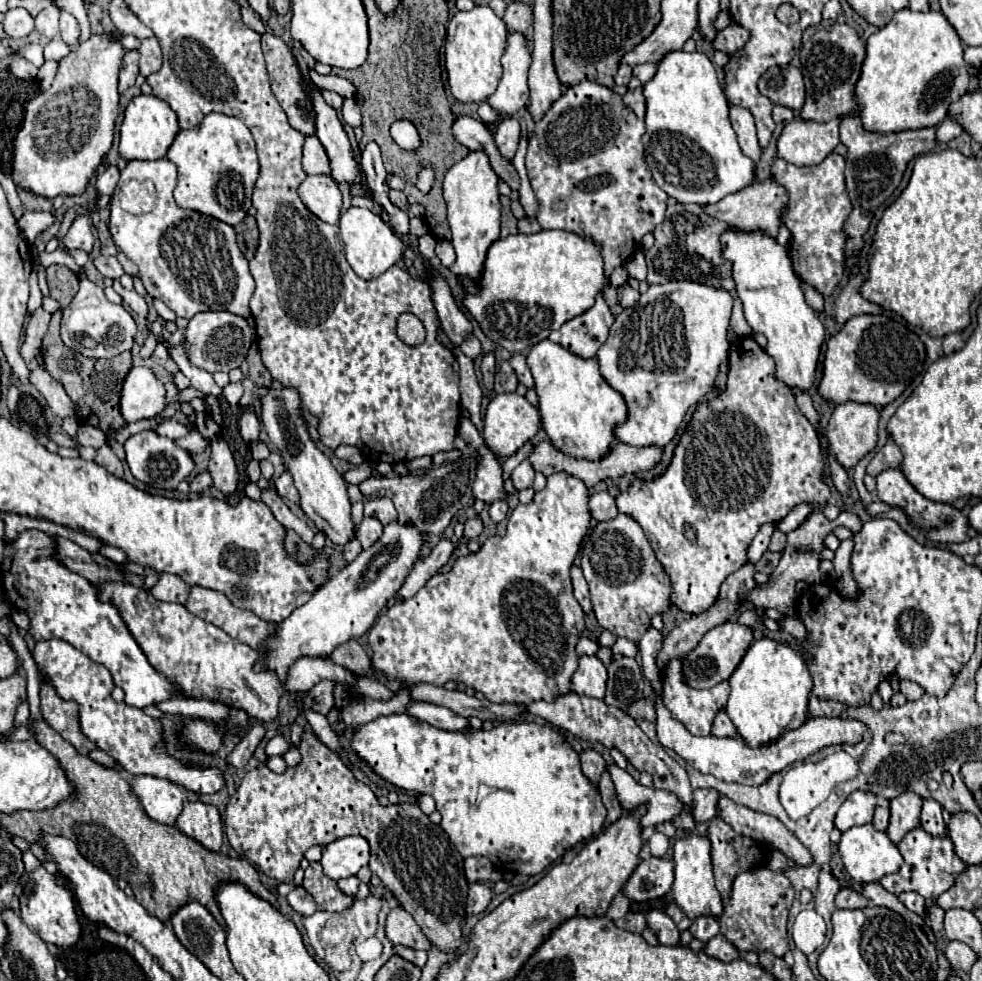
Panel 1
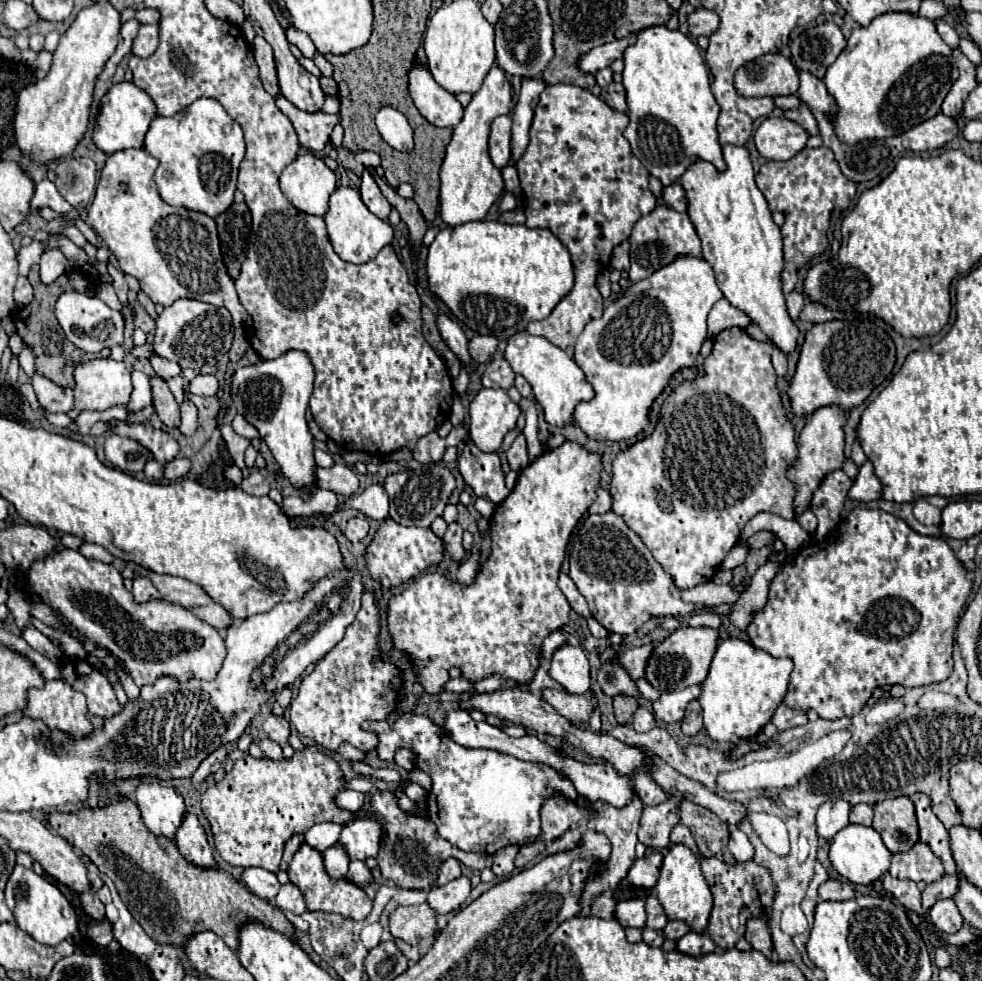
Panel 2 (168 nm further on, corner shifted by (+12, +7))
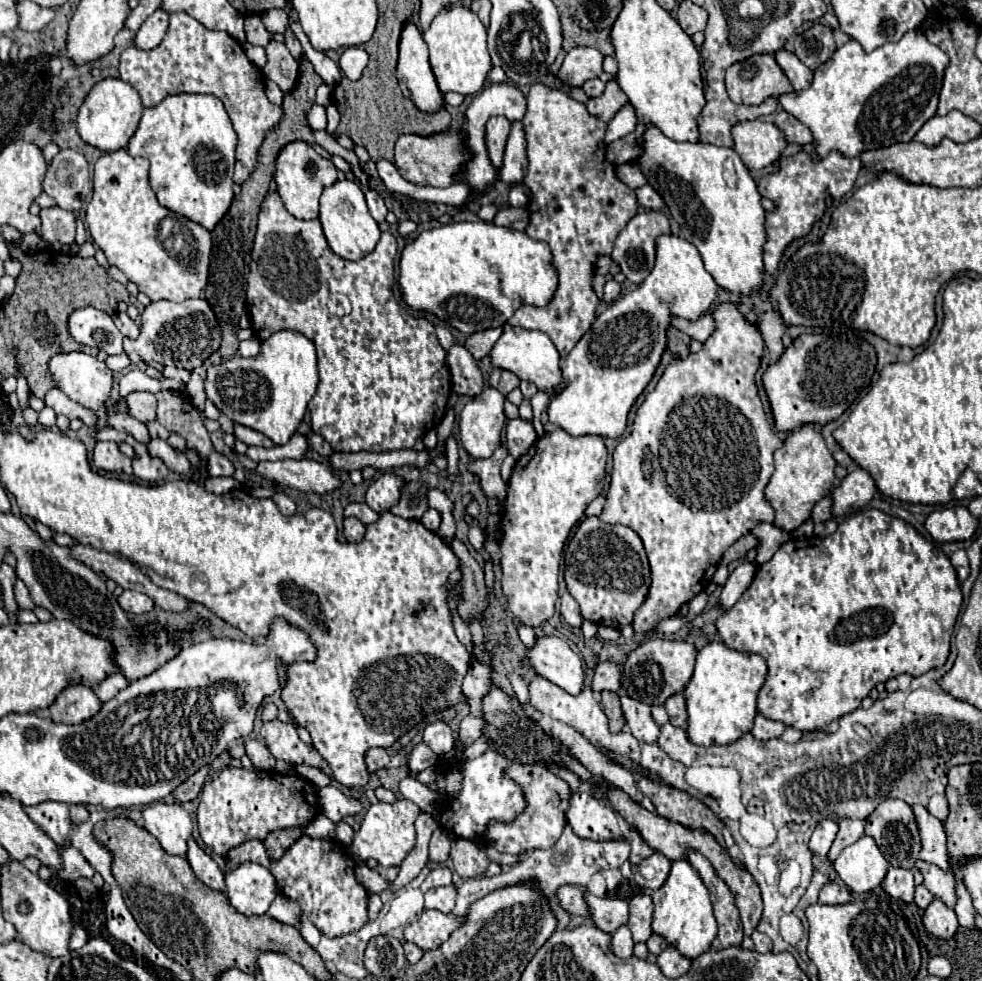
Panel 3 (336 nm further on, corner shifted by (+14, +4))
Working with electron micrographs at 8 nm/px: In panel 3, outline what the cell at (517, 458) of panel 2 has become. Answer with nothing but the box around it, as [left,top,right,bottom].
[505,416,537,458]

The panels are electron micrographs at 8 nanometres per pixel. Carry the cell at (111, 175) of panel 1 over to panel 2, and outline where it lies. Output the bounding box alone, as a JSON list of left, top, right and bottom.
[55,157,97,209]

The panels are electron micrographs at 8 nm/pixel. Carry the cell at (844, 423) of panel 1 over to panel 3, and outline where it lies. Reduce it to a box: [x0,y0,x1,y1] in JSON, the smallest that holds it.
[765,426,835,530]

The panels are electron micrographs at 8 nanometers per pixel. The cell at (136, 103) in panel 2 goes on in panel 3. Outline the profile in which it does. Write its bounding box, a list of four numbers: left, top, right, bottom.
[77,78,143,152]

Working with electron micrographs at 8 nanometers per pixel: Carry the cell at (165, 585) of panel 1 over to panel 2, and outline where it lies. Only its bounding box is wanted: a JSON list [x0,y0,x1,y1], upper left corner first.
[131,577,161,603]

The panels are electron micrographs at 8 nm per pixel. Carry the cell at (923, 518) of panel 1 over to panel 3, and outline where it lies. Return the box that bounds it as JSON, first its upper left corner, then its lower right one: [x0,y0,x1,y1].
[831,468,877,516]

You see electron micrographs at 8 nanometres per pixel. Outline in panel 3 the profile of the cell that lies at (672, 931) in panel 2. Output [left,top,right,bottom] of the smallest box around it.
[645,934,667,956]

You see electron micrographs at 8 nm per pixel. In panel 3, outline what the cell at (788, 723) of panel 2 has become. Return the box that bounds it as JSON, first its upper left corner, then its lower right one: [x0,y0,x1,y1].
[751,714,785,740]

